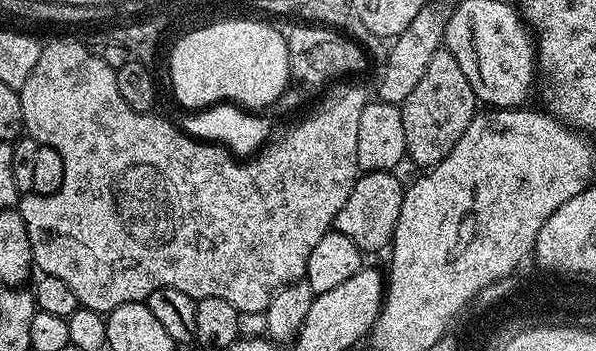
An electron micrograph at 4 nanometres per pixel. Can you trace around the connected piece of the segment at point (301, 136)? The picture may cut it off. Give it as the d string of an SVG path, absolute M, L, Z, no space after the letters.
M46 41L40 51L40 59L36 59L36 67L32 67L32 75L24 79L22 88L18 90L20 104L24 106L25 132L39 145L52 147L64 159L64 183L60 183L60 191L52 195L40 195L29 192L19 200L16 208L24 219L24 227L28 227L28 243L32 243L32 259L37 272L47 277L55 277L68 283L76 294L79 306L91 309L103 315L124 303L145 301L152 291L160 287L176 287L176 291L184 291L184 295L195 299L224 299L232 303L239 314L265 314L268 303L280 287L290 285L293 281L301 281L306 276L308 255L312 255L312 247L324 239L324 235L334 227L336 215L340 215L340 207L352 195L352 187L358 182L360 170L356 159L356 139L360 136L360 111L364 111L368 94L358 85L334 83L325 90L326 98L322 101L318 113L306 117L295 129L290 129L275 145L267 144L257 155L249 159L239 159L223 145L197 140L182 131L174 121L165 121L162 117L154 117L150 113L137 113L124 103L124 95L116 87L116 71L100 59L93 48L81 45L78 41Z

